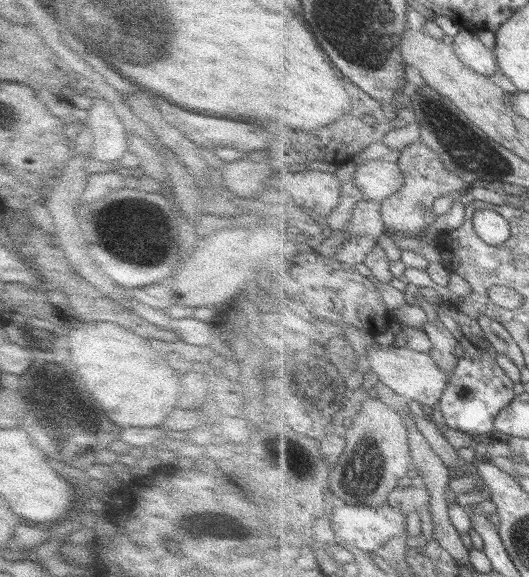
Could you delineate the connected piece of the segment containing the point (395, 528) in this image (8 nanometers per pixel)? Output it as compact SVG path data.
M388 501L379 506L354 505L354 507L340 507L334 513L334 527L338 533L340 543L348 541L355 546L371 553L386 545L394 537L411 537L408 529L409 516L402 510L392 507Z

